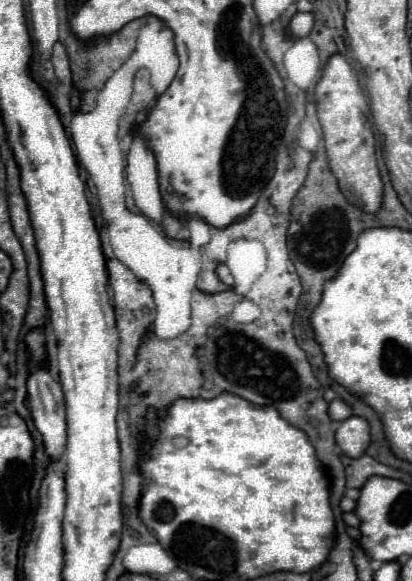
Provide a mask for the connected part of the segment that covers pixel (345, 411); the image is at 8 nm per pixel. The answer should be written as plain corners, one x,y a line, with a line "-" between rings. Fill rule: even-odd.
333,399
333,401
329,403
327,413
329,413
329,417
331,417
333,421
343,421
343,419
351,417
351,407
349,407
345,401
341,401
341,399

